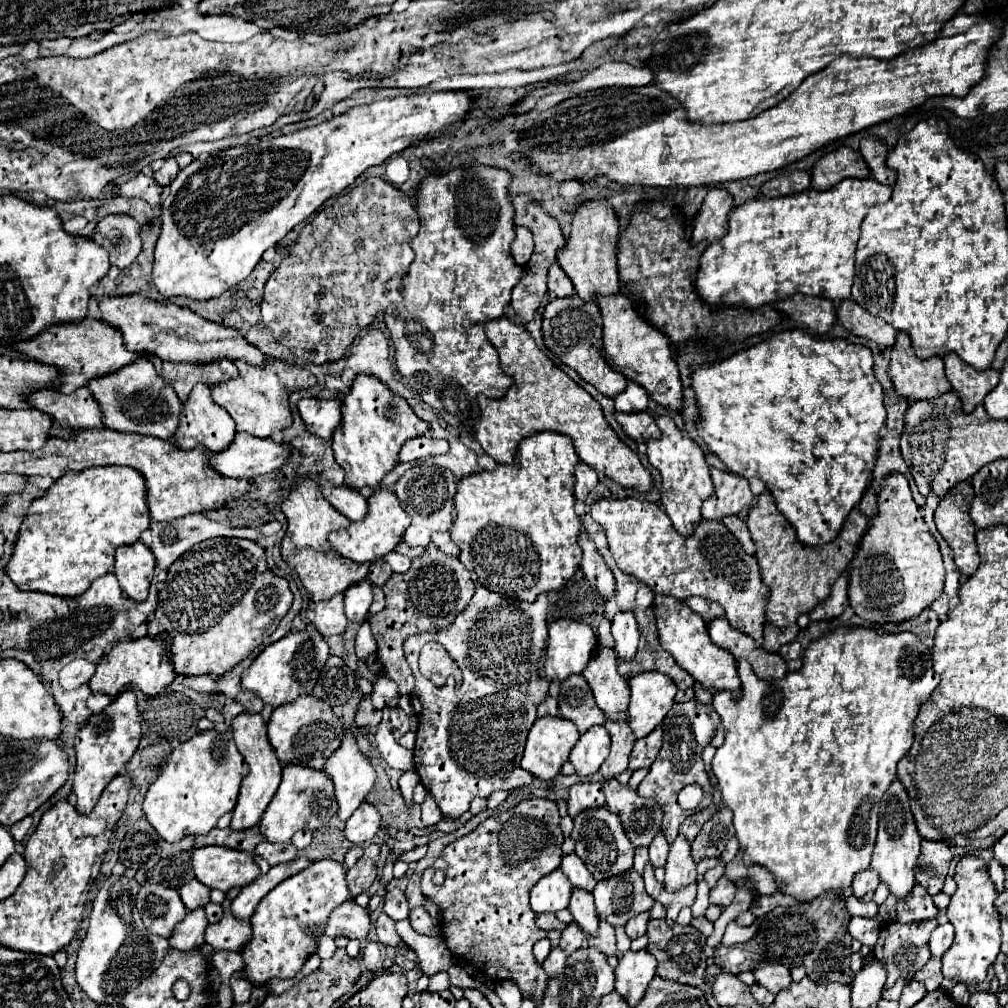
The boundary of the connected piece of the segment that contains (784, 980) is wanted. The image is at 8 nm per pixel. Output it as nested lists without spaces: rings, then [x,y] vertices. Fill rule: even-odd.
[[[762,961],[756,967],[752,967],[752,973],[756,977],[756,983],[760,983],[762,987],[766,987],[772,993],[782,991],[784,987],[788,987],[788,983],[792,983],[788,967],[784,967],[782,963]]]

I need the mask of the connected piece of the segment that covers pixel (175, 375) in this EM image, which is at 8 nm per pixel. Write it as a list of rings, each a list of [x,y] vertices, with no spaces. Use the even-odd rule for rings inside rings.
[[[150,355],[150,361],[156,365],[158,375],[174,387],[176,395],[182,401],[188,399],[196,383],[214,385],[214,383],[234,379],[239,375],[234,363],[225,358],[217,359],[212,363],[170,363],[170,361],[160,361],[158,357]]]

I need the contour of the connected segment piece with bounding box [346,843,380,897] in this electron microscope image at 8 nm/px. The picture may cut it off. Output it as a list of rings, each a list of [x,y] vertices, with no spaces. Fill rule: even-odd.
[[[372,843],[364,849],[364,857],[352,869],[348,869],[346,881],[354,897],[366,891],[374,883],[378,875],[378,861],[380,861],[380,847]]]

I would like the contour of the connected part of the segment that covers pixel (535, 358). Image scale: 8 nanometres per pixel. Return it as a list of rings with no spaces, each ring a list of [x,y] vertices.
[[[498,317],[488,321],[484,329],[488,341],[496,347],[500,355],[500,365],[504,373],[514,375],[514,385],[502,399],[478,399],[480,421],[474,427],[474,435],[482,449],[492,459],[496,459],[496,463],[512,465],[516,447],[522,439],[540,431],[556,431],[568,435],[574,441],[580,459],[598,473],[604,473],[624,487],[634,487],[640,491],[652,487],[652,477],[648,469],[608,425],[598,401],[590,397],[582,387],[578,387],[562,369],[558,369],[538,349],[538,345],[524,327],[510,321],[508,317]]]

